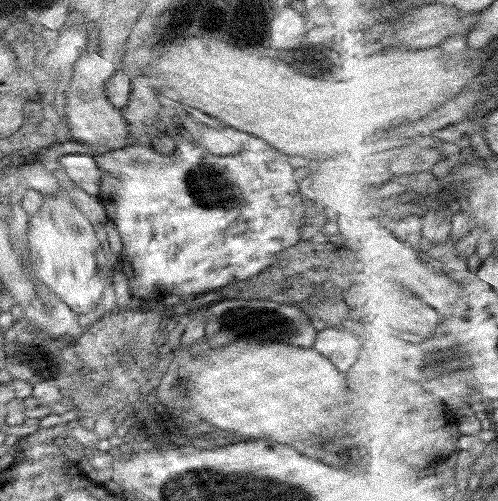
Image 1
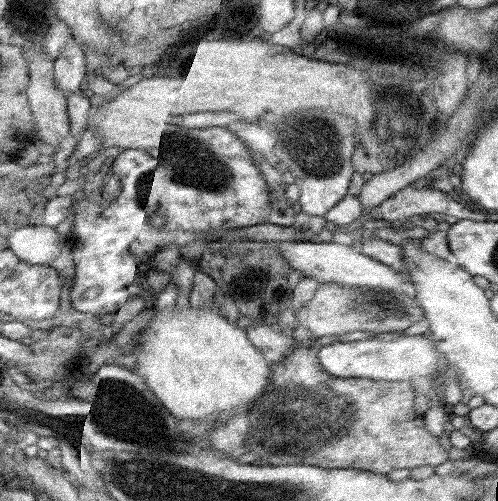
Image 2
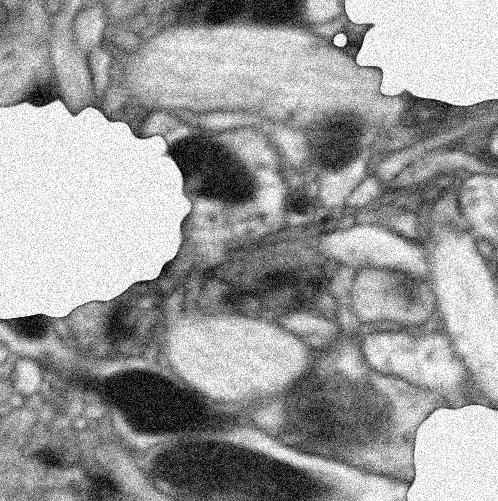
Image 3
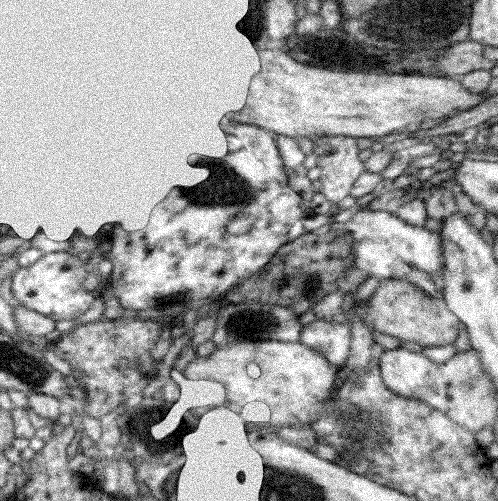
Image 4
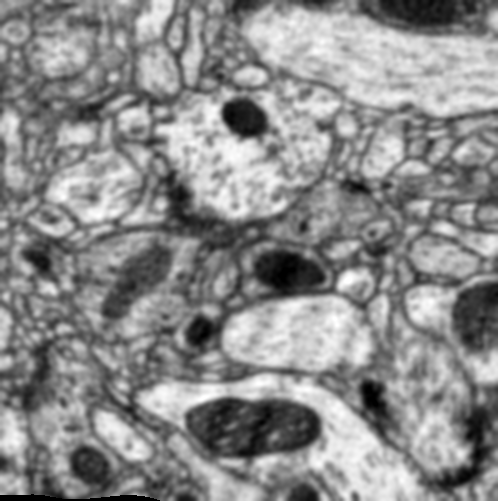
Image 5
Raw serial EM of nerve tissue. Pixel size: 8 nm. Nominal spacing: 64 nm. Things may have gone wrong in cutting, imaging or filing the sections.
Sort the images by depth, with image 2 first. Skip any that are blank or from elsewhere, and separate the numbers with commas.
2, 3, 4, 1, 5

